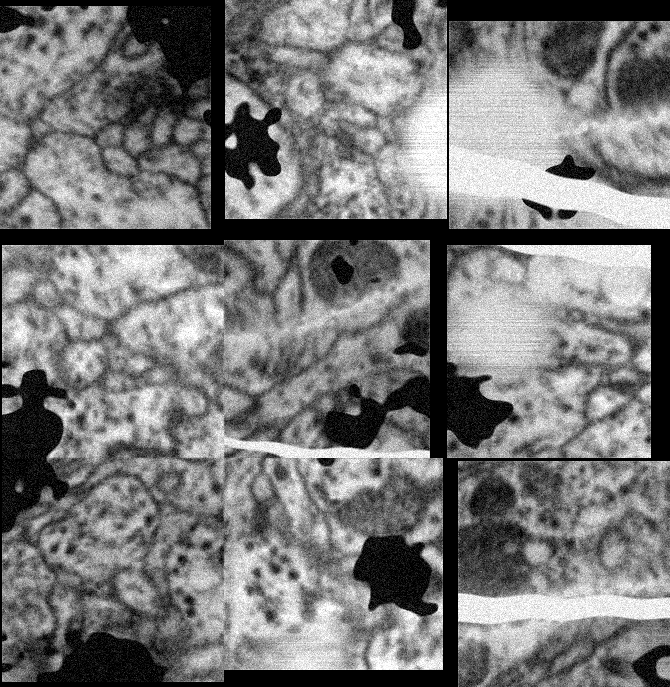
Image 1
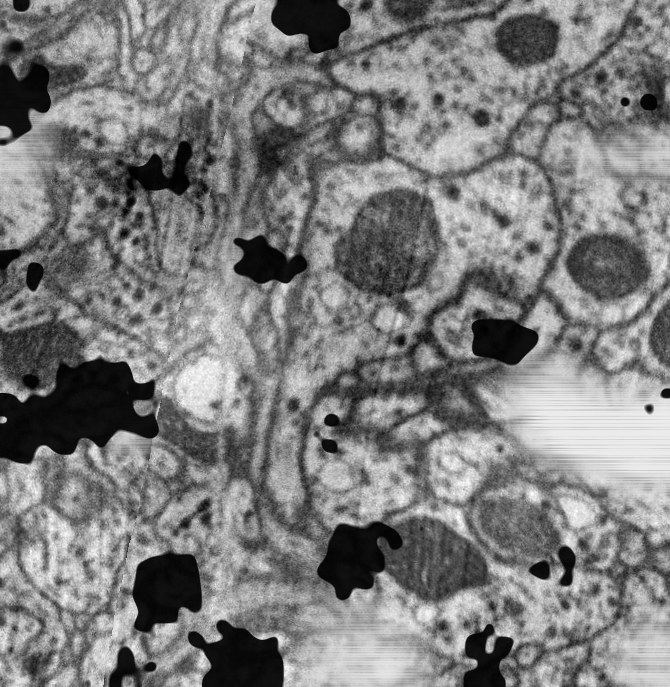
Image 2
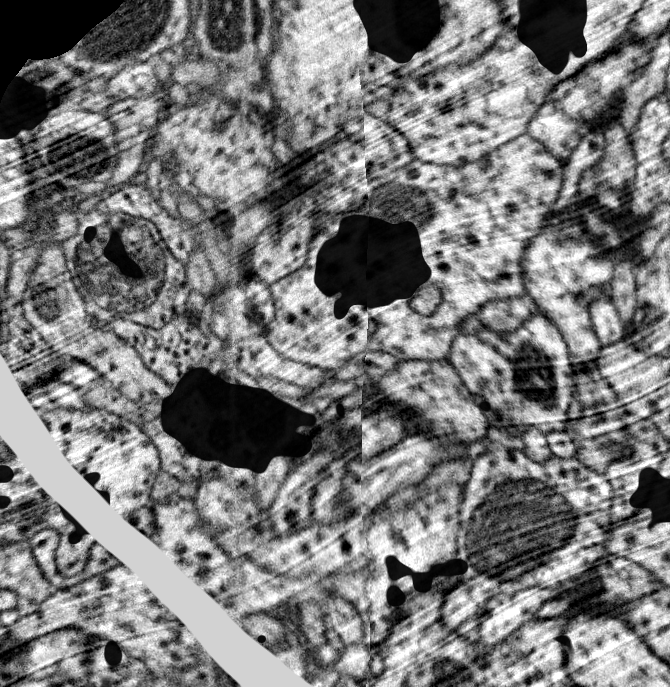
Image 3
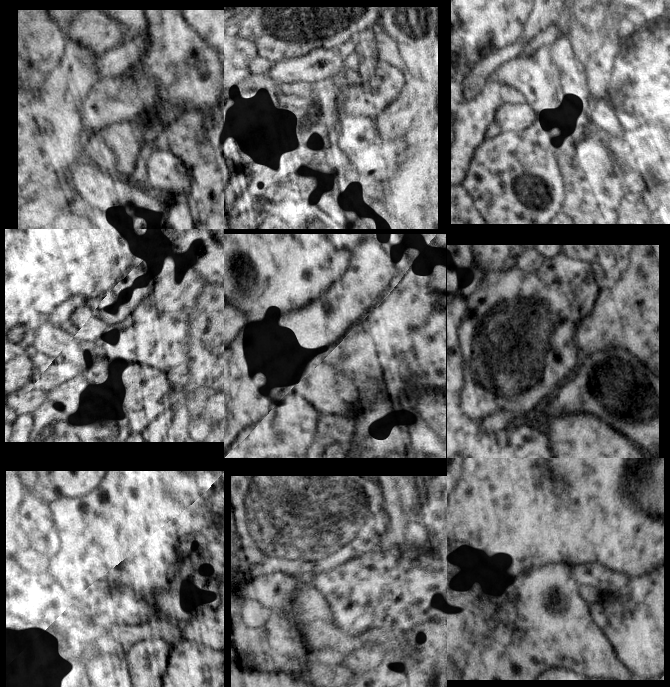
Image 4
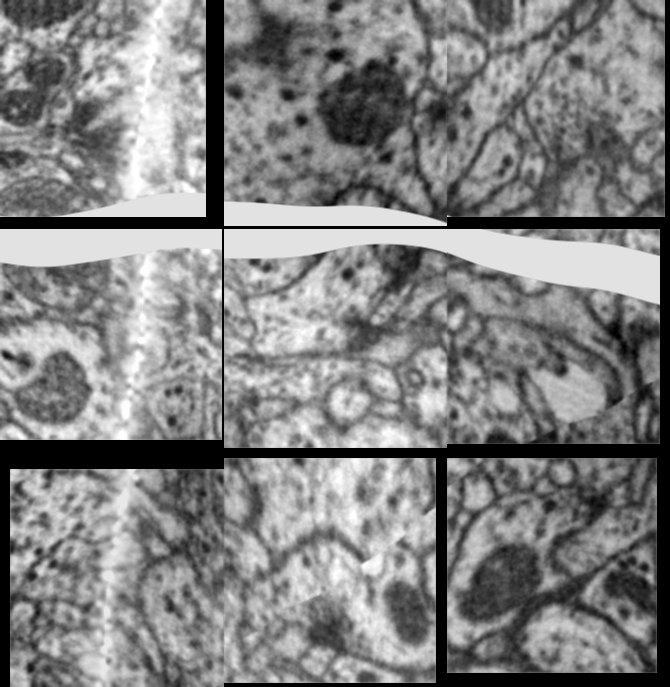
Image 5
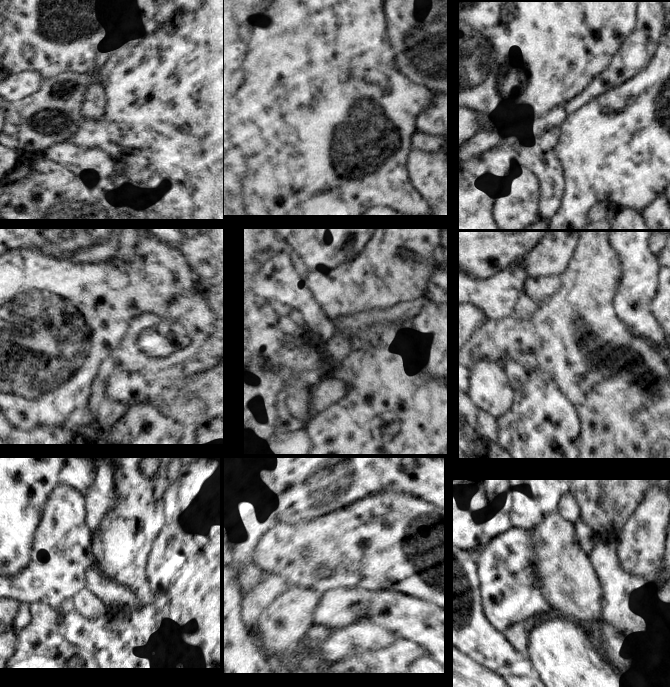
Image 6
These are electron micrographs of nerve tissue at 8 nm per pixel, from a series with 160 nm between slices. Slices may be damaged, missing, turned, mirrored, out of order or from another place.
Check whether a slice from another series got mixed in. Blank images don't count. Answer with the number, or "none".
none

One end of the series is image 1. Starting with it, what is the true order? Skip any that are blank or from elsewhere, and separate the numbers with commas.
1, 2, 3, 4, 5, 6

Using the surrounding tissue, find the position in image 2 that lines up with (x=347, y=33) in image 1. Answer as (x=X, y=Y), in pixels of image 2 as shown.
(x=123, y=82)

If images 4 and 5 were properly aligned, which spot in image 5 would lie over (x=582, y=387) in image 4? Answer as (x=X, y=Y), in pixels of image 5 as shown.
(x=577, y=603)

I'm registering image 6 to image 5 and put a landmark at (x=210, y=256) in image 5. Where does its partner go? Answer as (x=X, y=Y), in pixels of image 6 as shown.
(x=260, y=241)

